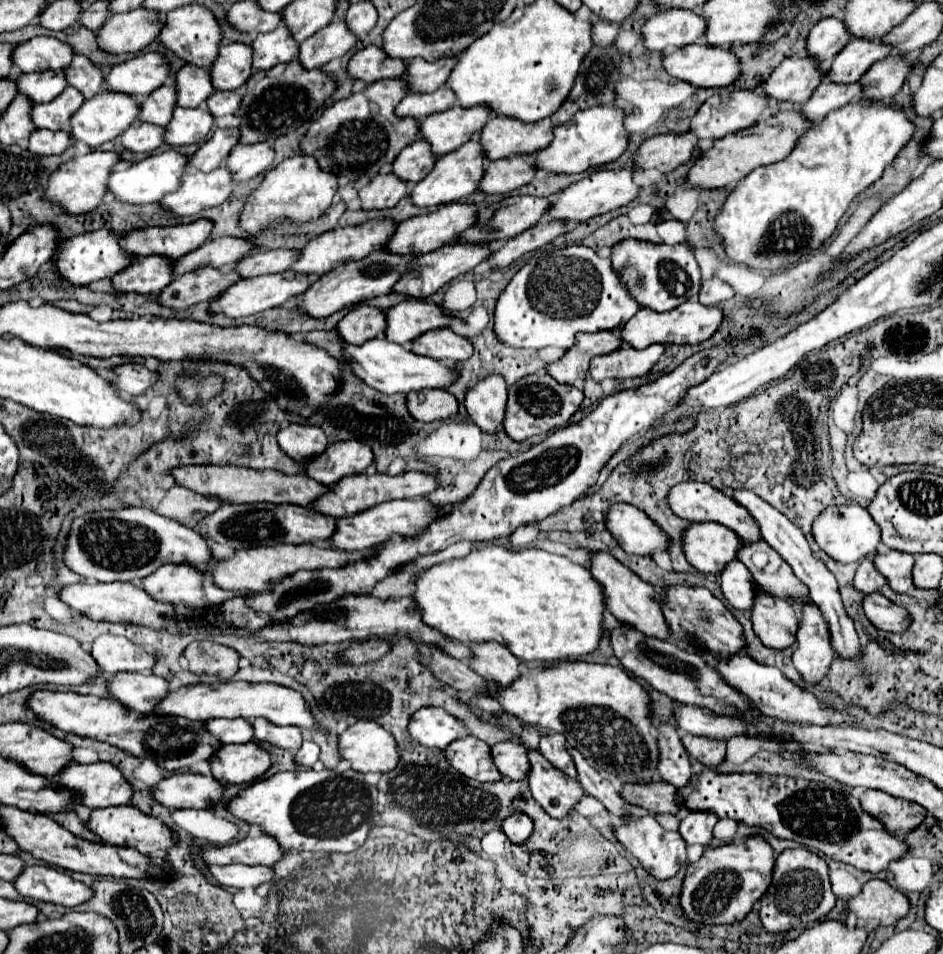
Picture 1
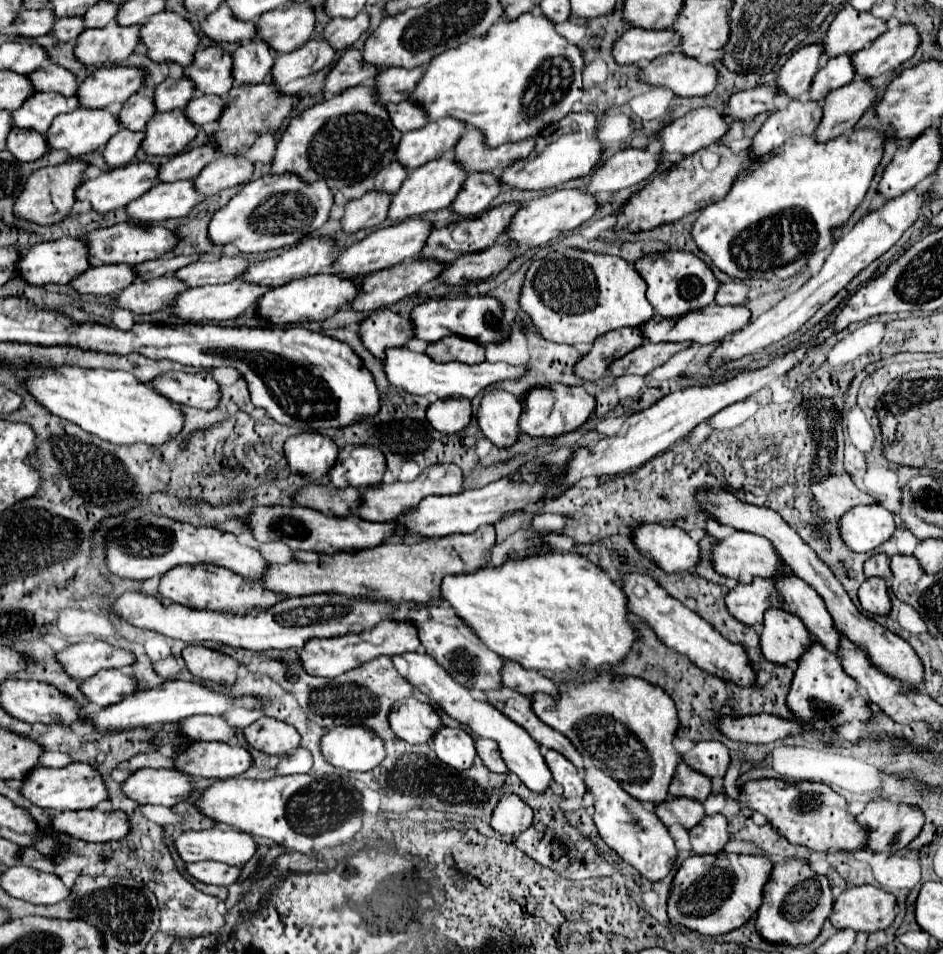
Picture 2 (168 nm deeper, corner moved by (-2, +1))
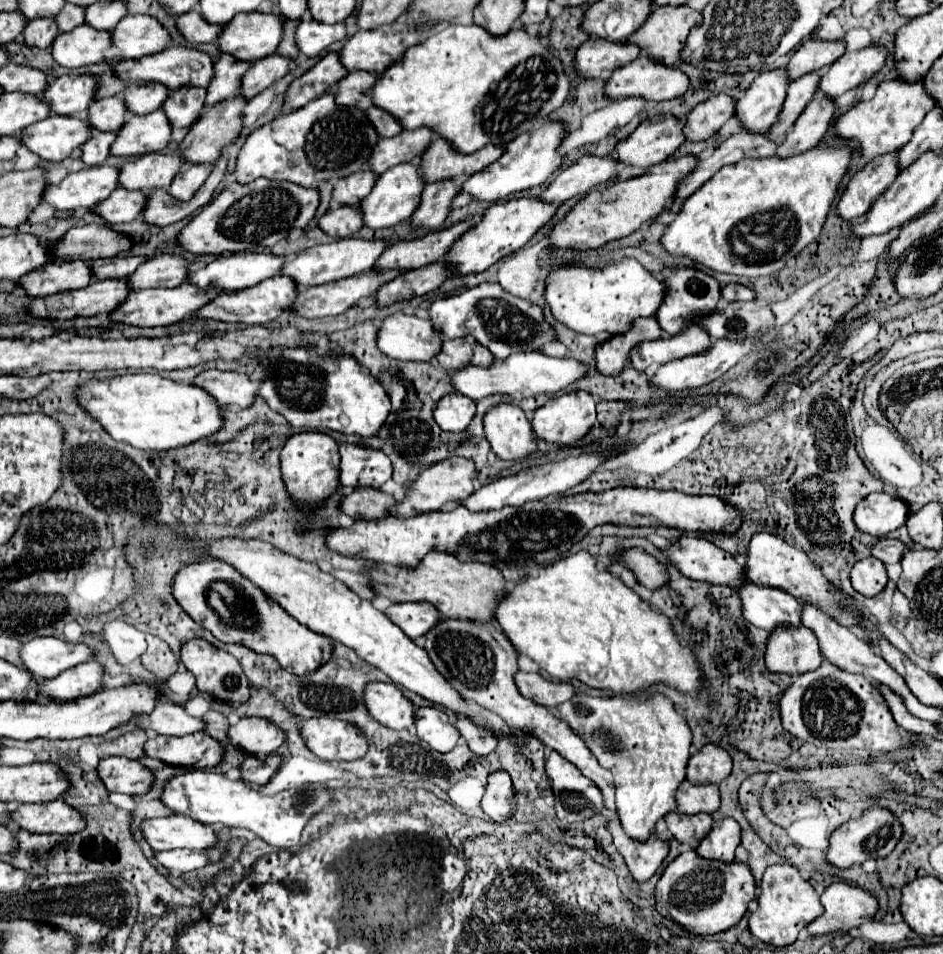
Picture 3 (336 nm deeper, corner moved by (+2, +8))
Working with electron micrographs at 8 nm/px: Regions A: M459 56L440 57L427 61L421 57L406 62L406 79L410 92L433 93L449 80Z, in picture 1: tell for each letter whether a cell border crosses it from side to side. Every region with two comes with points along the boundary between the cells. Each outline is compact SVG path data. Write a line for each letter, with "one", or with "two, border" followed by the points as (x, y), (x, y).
A: one

